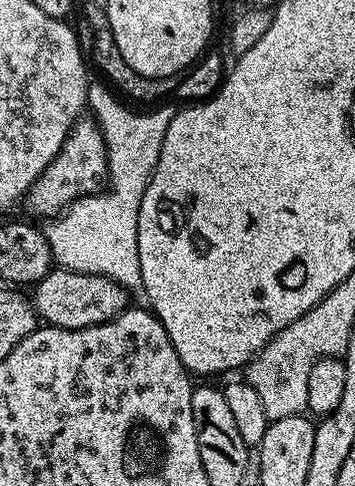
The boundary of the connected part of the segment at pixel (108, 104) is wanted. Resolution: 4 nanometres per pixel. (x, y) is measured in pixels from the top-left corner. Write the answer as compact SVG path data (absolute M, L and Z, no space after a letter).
M89 81L87 109L93 110L91 113L94 115L94 121L100 127L100 135L103 136L108 149L108 178L110 186L112 182L112 190L105 189L103 192L87 194L85 198L79 198L59 216L51 219L43 227L43 232L50 244L53 263L57 267L106 276L129 292L135 290L140 292L143 291L144 285L142 268L138 260L138 212L142 208L142 196L152 177L152 169L158 164L162 140L166 136L166 128L170 124L174 110L173 107L164 106L161 110L150 111L149 114L135 114L119 102L121 99L103 81L100 82Z

